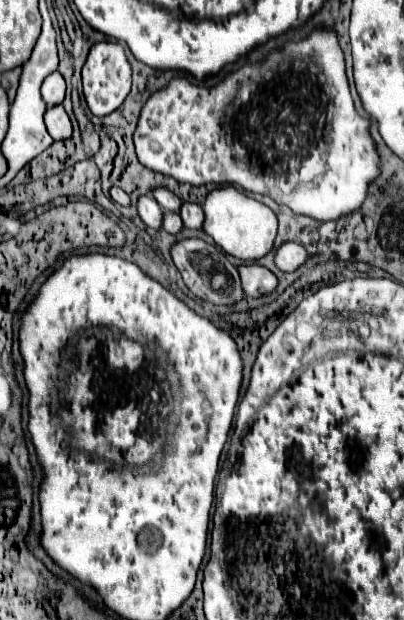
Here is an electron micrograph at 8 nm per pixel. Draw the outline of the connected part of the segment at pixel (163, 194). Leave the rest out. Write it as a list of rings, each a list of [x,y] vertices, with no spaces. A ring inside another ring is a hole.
[[[164,186],[154,188],[154,190],[152,190],[152,196],[154,196],[156,202],[162,206],[164,212],[166,212],[166,210],[170,210],[170,212],[178,212],[178,206],[182,204],[182,200],[180,200],[176,194],[172,194],[168,188],[164,188]]]

